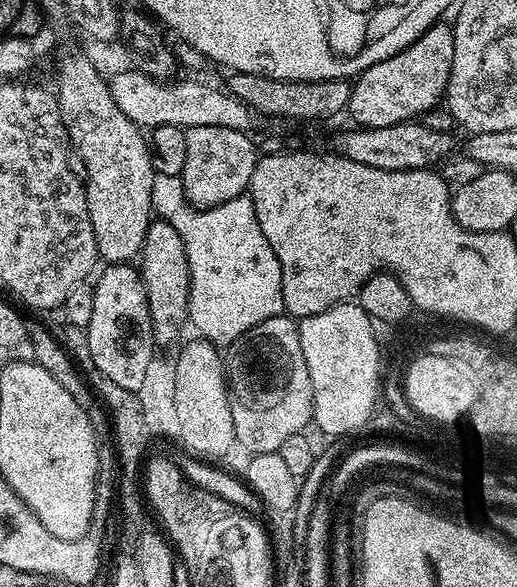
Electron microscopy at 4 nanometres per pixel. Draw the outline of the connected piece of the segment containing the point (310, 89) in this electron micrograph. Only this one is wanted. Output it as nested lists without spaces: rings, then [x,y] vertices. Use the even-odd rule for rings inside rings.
[[[232,73],[228,91],[264,117],[289,118],[291,120],[323,120],[343,112],[349,104],[352,85],[346,80],[281,80],[263,75]]]

